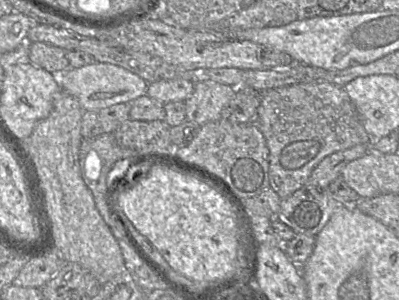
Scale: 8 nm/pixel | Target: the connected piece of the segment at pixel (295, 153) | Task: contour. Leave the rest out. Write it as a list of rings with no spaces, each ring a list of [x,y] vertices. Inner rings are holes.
[[[329,82],[300,83],[261,92],[256,124],[260,128],[269,148],[270,187],[281,199],[287,198],[306,185],[313,169],[325,157],[359,144],[372,146],[372,138],[366,132],[344,86]]]

